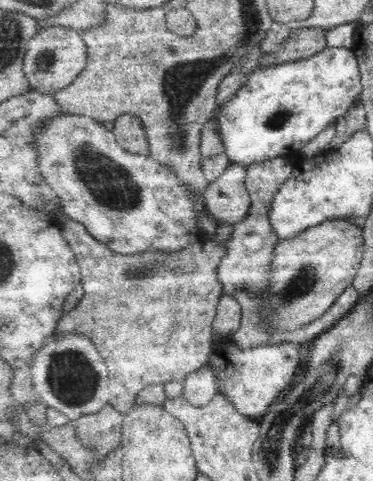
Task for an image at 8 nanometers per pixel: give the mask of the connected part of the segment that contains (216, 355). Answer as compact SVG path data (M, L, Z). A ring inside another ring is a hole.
M229 336L213 340L209 367L216 376L217 392L223 394L244 416L262 416L278 394L293 384L300 364L299 344L290 342L242 348Z

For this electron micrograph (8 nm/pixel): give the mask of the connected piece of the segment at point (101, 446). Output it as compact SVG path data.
M110 403L94 414L87 414L71 421L77 438L86 448L95 448L97 456L104 458L121 444L122 421L120 414Z

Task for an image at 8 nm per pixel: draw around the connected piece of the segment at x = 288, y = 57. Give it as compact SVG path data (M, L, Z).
M300 27L289 34L281 49L268 55L261 54L258 67L264 68L274 64L292 62L310 58L324 50L326 46L326 30Z

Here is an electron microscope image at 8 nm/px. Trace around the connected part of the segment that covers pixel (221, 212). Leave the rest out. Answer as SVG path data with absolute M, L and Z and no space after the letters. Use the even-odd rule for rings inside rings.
M232 161L220 180L210 182L203 192L206 208L218 224L236 226L247 215L251 198L245 187L247 168Z

